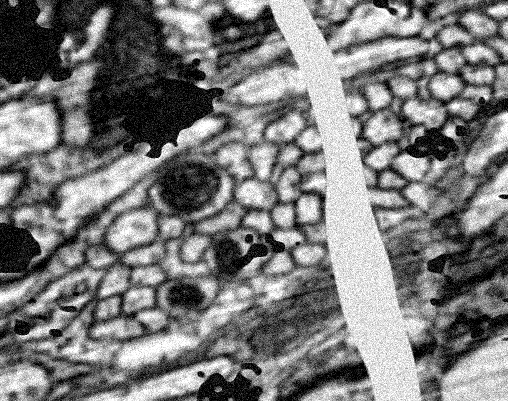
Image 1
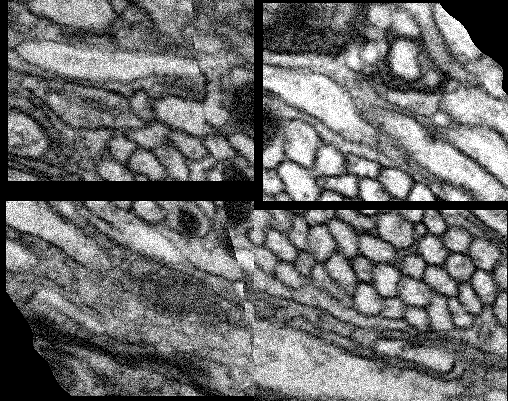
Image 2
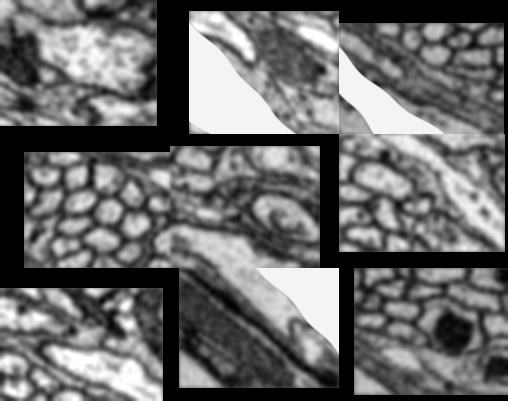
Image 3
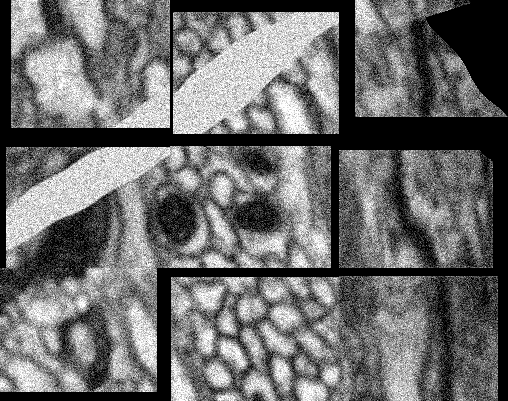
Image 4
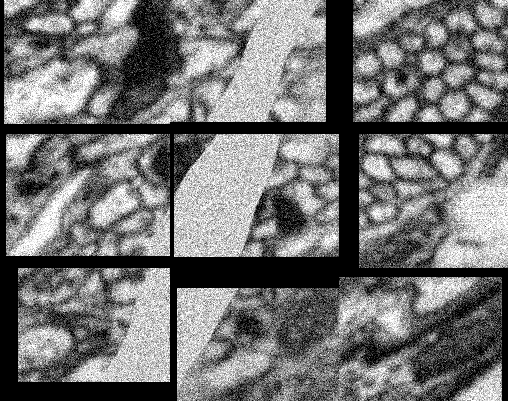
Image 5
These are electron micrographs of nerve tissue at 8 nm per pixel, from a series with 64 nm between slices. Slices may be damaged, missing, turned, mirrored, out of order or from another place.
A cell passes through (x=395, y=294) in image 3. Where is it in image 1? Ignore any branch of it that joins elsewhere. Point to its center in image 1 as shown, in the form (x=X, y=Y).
(x=284, y=216)

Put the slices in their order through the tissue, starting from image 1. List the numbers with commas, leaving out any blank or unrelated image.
1, 4, 5, 2, 3

